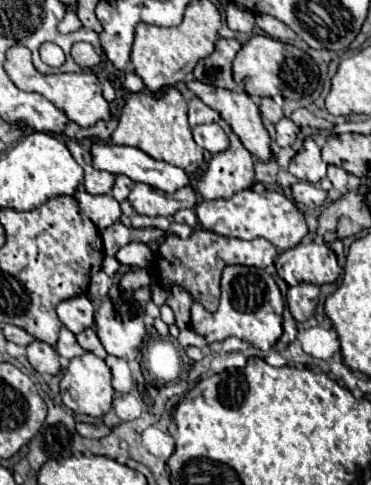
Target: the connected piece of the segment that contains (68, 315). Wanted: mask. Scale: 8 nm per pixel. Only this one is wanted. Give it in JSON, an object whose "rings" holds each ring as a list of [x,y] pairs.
{"rings":[[[86,295],[70,297],[56,307],[58,319],[76,335],[94,325],[94,307]]]}

